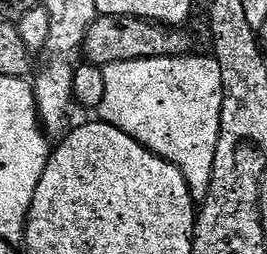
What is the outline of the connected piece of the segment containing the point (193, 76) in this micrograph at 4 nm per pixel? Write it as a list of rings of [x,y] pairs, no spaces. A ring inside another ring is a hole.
[[[213,56],[125,60],[102,67],[105,100],[98,117],[121,128],[149,152],[169,160],[185,176],[196,200],[206,198],[213,176],[213,156],[221,132],[221,64]]]

